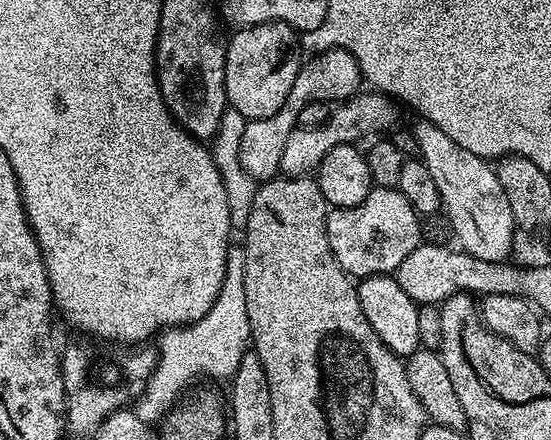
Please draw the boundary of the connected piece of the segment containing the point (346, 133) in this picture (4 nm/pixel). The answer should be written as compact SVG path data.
M358 93L346 102L342 102L337 112L330 117L326 123L321 123L318 127L298 126L287 137L286 144L283 145L280 170L289 177L301 177L312 172L323 161L323 157L332 147L337 147L340 143L356 144L357 139L364 135L376 136L378 133L385 133L397 122L397 111L393 108L394 100L385 93L369 93L364 95Z

